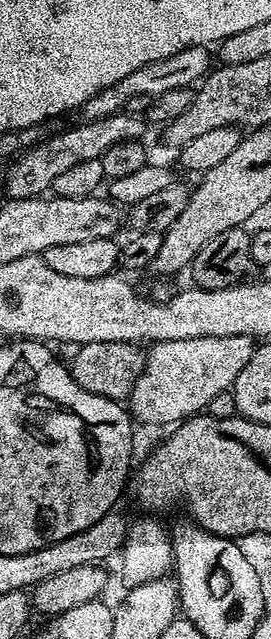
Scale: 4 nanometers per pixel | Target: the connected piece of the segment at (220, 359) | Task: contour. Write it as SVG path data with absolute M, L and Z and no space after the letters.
M199 336L198 338L152 343L145 356L143 372L139 380L135 380L135 388L127 399L127 406L132 417L138 423L146 422L149 426L165 426L168 422L180 424L187 418L200 415L209 407L211 400L219 396L219 392L232 387L239 372L243 372L247 360L251 360L254 349L254 339L248 336Z

